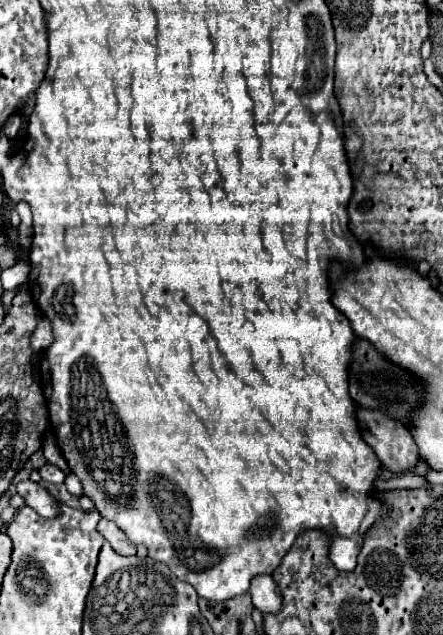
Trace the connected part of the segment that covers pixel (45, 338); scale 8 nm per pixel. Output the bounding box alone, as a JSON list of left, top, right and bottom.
[31,315,53,351]

